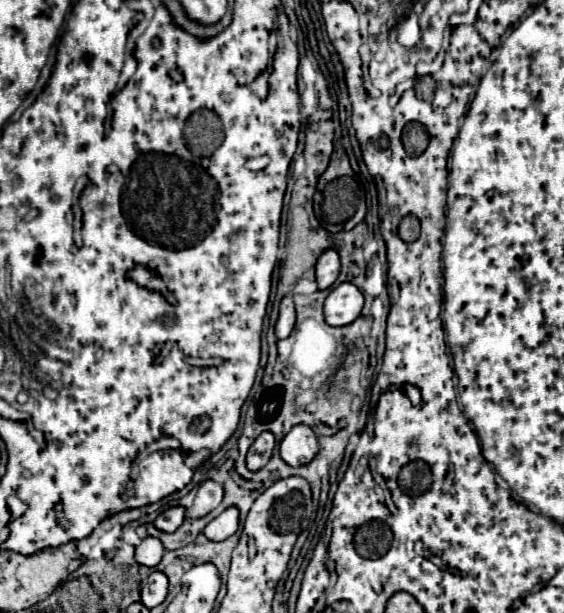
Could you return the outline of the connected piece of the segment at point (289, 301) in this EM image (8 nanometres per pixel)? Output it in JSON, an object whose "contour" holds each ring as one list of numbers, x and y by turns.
{"contour":[[285,296,281,300,281,308,279,308,279,320,275,324,275,334,277,338,287,338,295,328,295,304,293,304,293,296]]}

